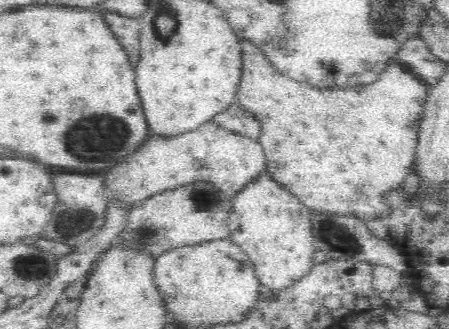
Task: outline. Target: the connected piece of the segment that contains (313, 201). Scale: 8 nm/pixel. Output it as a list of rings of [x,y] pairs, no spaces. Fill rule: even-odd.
[[[244,42],[242,48],[244,72],[237,92],[238,102],[246,110],[252,110],[262,122],[260,144],[264,146],[272,176],[304,206],[322,208],[322,212],[328,214],[326,217],[354,216],[367,222],[386,218],[392,212],[392,207],[384,196],[392,190],[403,190],[411,182],[410,172],[413,170],[410,170],[410,166],[416,154],[417,132],[428,85],[405,65],[395,61],[372,86],[362,86],[360,90],[348,88],[332,94],[286,78],[287,75],[272,68],[271,60],[262,48],[252,46],[250,42]]]

